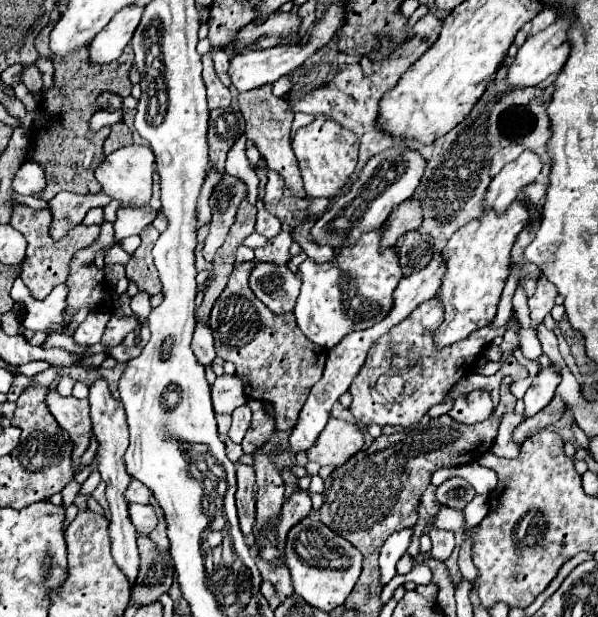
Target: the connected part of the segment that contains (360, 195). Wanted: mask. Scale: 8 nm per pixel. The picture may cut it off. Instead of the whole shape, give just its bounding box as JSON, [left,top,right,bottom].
[311,145,427,245]

